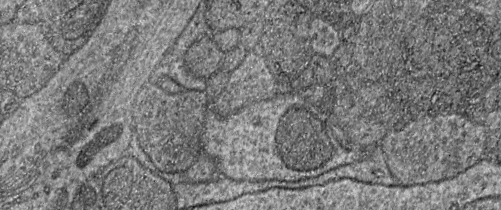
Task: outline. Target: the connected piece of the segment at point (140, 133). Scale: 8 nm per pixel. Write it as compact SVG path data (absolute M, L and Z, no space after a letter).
M147 82L143 85L133 105L133 128L142 150L157 169L182 172L194 163L201 152L200 135L208 108L209 98L205 91L184 90L172 94L158 84Z

